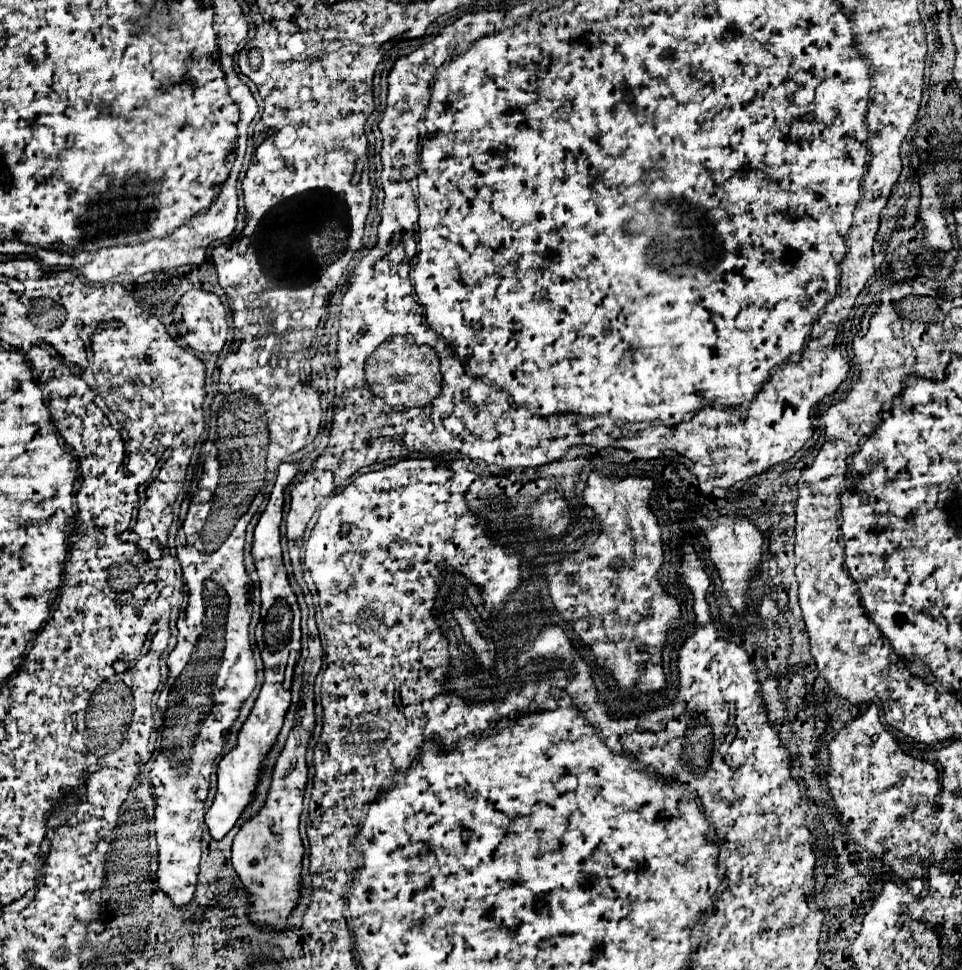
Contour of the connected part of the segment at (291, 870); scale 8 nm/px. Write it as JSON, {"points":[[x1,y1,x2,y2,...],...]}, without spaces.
{"points":[[299,728,297,734,289,734,273,768,271,788,263,808,249,818,233,840,233,868,249,890,253,908,249,918,257,924,269,924,277,930,285,928,285,918,297,904,299,896,299,872,303,858,303,844,299,838,299,816,303,808,303,792,307,784,305,748,313,728]]}

